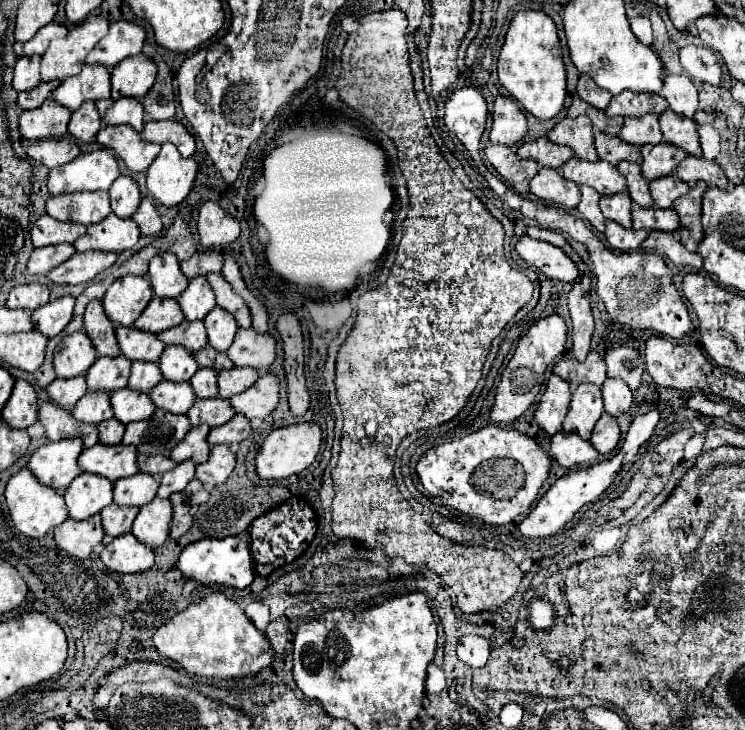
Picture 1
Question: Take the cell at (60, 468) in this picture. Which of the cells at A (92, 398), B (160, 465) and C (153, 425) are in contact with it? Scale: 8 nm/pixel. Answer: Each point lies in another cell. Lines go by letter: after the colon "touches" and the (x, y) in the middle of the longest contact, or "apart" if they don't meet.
A: apart
B: apart
C: apart

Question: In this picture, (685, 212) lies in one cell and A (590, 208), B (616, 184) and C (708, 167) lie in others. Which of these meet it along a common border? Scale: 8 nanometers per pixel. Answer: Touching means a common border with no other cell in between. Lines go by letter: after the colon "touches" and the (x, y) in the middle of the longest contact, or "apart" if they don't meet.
A: apart
B: apart
C: touches (702, 181)

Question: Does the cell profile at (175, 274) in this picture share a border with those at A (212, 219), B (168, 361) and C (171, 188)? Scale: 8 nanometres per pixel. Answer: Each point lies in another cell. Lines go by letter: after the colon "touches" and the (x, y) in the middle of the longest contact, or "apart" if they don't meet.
A: apart
B: apart
C: apart

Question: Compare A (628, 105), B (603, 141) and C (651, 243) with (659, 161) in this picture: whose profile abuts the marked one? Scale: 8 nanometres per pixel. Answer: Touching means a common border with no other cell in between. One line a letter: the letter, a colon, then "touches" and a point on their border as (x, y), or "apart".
A: apart
B: touches (640, 155)
C: apart

